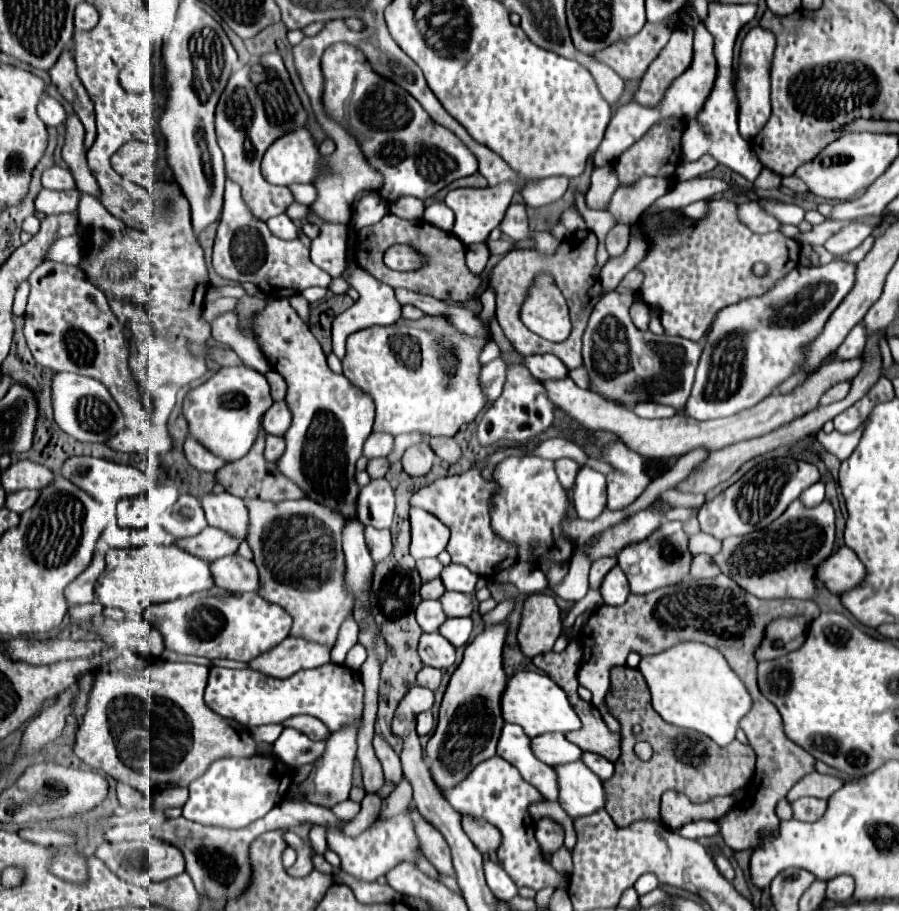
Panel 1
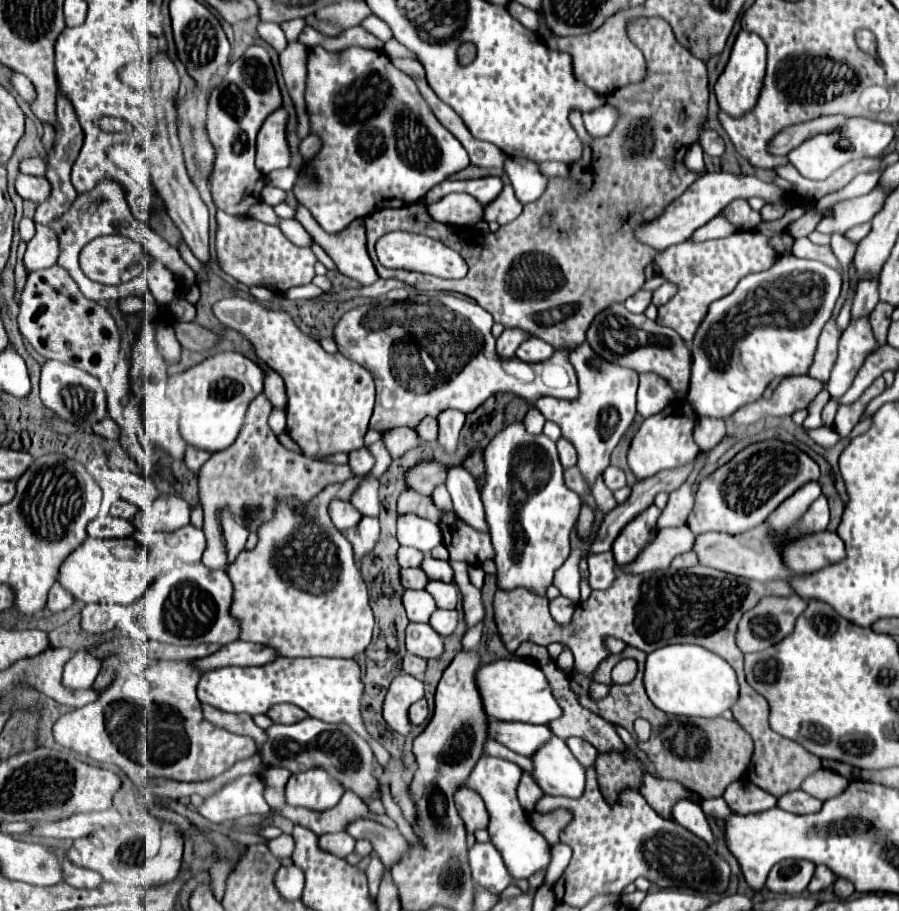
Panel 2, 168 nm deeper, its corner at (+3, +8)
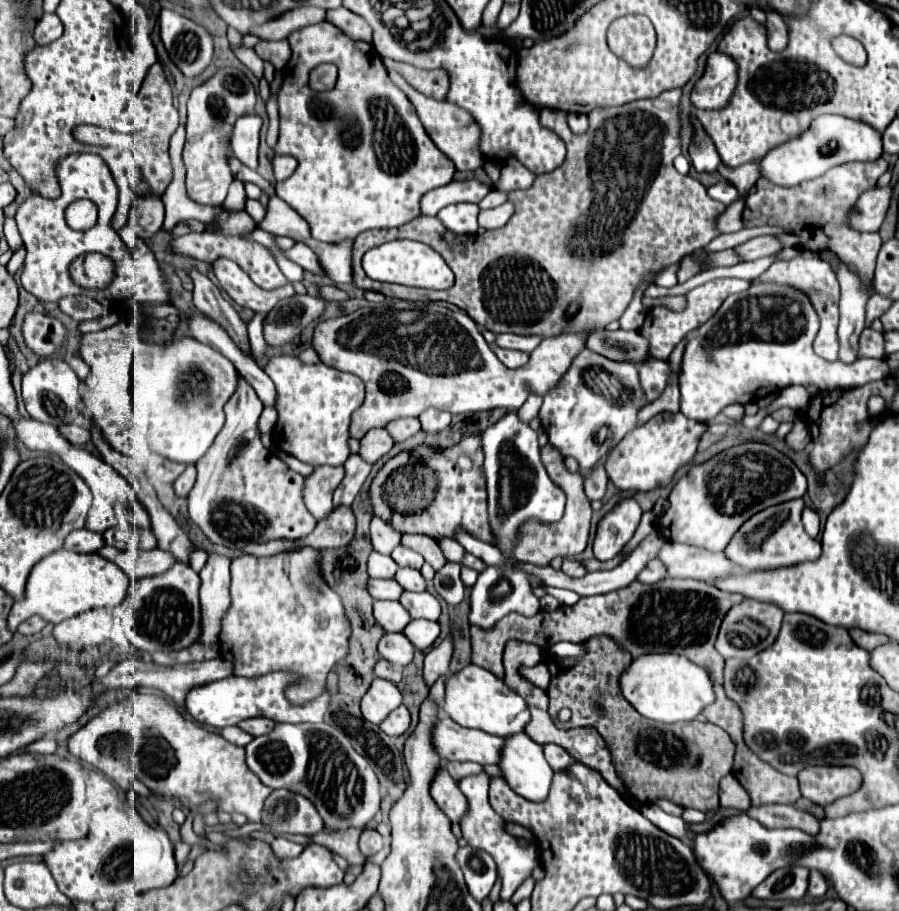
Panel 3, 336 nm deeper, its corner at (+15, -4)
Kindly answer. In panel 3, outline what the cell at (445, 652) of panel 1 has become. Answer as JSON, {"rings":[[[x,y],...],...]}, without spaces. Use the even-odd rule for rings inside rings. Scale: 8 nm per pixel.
{"rings":[[[385,634],[379,642],[379,650],[387,662],[403,668],[409,666],[415,656],[415,648],[405,634]]]}

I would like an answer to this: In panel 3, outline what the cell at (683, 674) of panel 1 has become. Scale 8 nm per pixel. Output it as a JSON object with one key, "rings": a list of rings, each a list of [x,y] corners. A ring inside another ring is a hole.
{"rings":[[[645,654],[635,658],[627,674],[619,680],[623,696],[633,704],[641,716],[657,722],[689,722],[715,702],[715,692],[707,670],[685,656],[677,654]]]}

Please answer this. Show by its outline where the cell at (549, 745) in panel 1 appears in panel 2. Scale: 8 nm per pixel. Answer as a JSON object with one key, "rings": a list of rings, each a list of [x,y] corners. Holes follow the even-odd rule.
{"rings":[[[489,720],[489,738],[497,738],[509,750],[525,756],[533,756],[539,746],[543,746],[551,738],[551,730],[547,726],[523,724],[523,722],[501,722]]]}

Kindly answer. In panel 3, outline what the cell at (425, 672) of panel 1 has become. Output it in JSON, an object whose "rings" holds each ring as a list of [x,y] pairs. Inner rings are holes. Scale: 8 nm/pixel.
{"rings":[[[387,660],[377,662],[375,674],[377,674],[377,678],[385,678],[385,680],[389,680],[389,682],[393,682],[393,684],[399,684],[399,682],[401,682],[401,668],[389,664]]]}

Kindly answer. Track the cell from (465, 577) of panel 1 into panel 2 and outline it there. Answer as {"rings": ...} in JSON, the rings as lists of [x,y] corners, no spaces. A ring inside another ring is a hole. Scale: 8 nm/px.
{"rings":[[[425,556],[421,562],[421,568],[425,574],[429,574],[429,580],[441,580],[441,582],[453,582],[453,570],[447,560],[435,560],[433,556]]]}

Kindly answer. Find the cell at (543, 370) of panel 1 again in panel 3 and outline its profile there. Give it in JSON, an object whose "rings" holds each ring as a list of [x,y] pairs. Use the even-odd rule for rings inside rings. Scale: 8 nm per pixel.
{"rings":[[[493,348],[497,358],[507,366],[507,368],[519,368],[519,366],[525,366],[529,362],[529,354],[525,352],[513,352],[513,350],[501,350],[501,348]]]}

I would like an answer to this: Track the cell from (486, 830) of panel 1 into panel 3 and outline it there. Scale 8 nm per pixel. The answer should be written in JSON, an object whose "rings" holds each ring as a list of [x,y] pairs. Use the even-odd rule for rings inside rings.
{"rings":[[[449,772],[437,774],[437,782],[433,782],[431,786],[431,796],[435,800],[435,804],[445,810],[445,816],[453,822],[459,824],[461,818],[467,814],[469,806],[467,806],[467,798],[463,796],[463,792],[459,790],[457,782],[449,776]]]}

